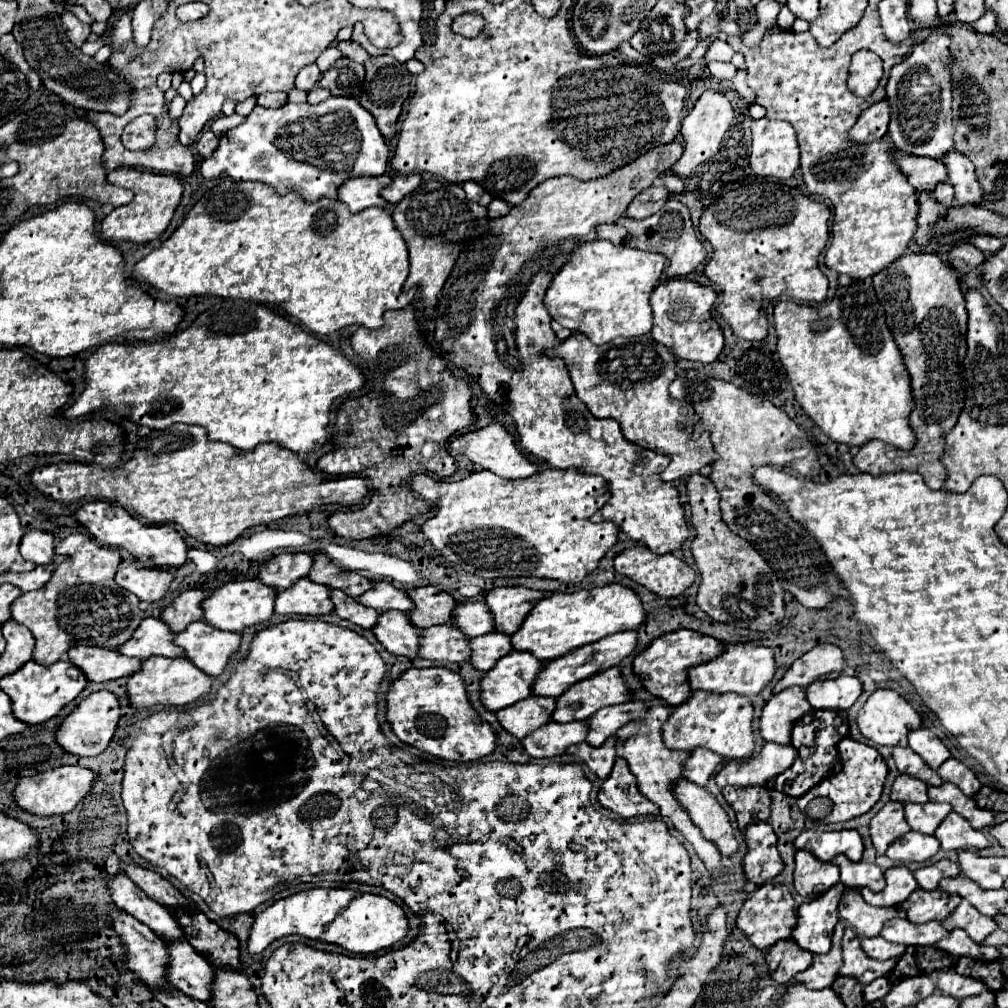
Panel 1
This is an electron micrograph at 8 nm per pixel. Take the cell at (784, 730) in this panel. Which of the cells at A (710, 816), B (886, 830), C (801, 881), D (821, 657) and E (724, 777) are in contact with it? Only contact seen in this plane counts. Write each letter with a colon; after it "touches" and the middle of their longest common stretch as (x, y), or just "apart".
A: apart
B: apart
C: apart
D: touches (790, 687)
E: touches (778, 743)

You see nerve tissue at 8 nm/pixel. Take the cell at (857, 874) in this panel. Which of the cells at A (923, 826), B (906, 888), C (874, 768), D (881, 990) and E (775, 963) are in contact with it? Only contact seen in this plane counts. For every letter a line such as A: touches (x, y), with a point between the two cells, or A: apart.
A: apart
B: touches (880, 889)
C: apart
D: apart
E: apart

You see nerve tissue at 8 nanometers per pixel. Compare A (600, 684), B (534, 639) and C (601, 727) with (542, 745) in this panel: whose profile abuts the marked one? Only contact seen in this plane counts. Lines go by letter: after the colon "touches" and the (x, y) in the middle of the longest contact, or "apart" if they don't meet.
A: touches (568, 721)
B: apart
C: touches (588, 730)

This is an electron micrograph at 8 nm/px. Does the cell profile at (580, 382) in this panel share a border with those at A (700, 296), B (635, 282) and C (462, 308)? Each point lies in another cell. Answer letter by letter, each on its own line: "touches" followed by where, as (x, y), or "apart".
A: touches (663, 345)
B: touches (608, 341)
C: touches (607, 417)

